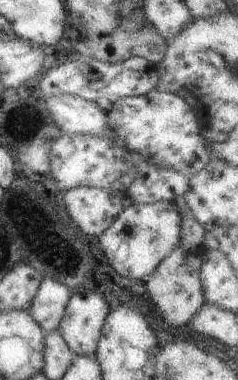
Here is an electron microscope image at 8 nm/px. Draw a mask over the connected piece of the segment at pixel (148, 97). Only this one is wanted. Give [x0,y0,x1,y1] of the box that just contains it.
[105,88,212,178]

